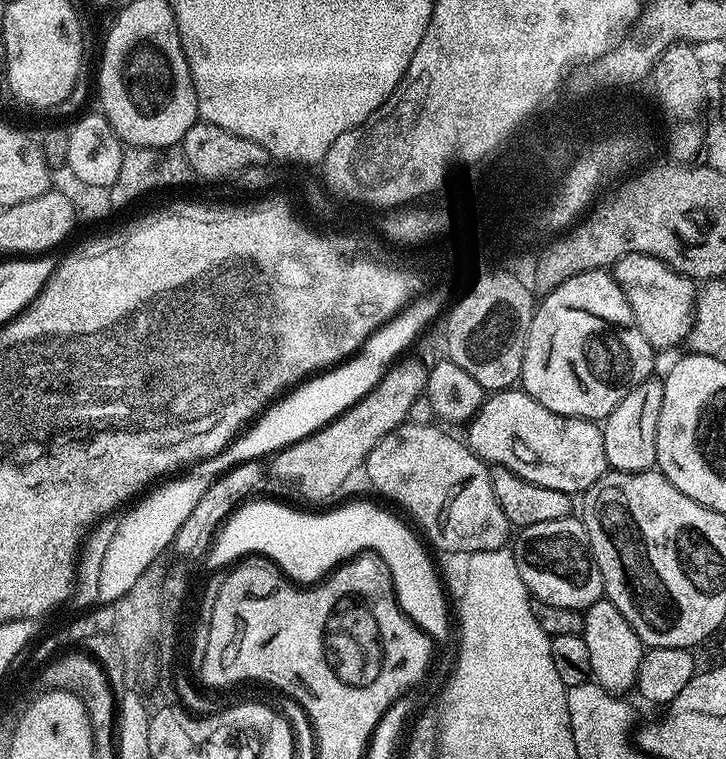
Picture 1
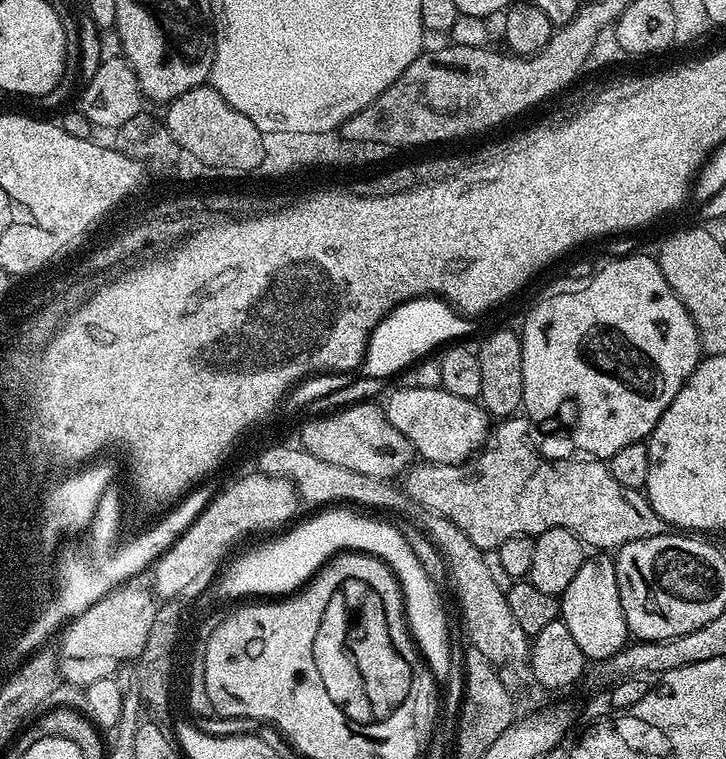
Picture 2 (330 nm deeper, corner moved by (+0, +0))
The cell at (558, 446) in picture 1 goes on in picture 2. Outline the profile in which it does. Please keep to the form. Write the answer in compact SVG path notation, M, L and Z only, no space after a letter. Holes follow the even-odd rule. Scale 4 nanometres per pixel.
M441 387L398 388L391 394L384 411L394 428L411 442L417 457L430 464L463 464L483 449L490 431L490 417L476 400L458 398L458 394L450 394Z

